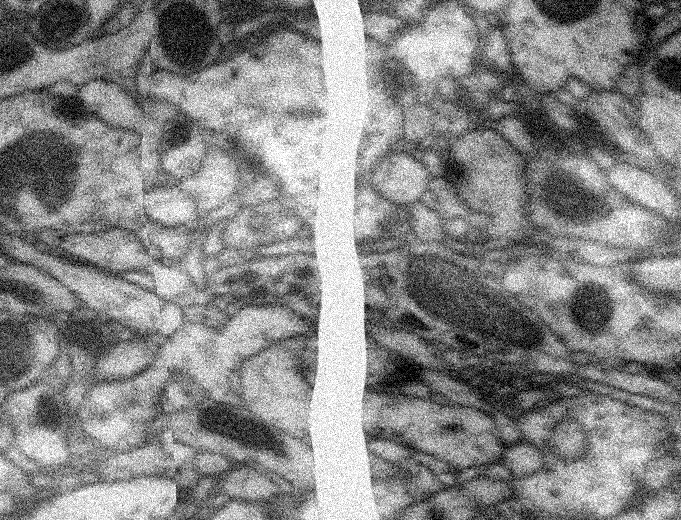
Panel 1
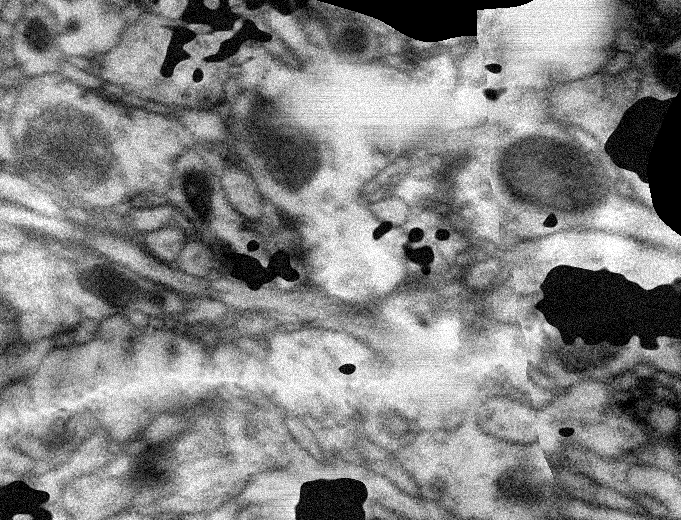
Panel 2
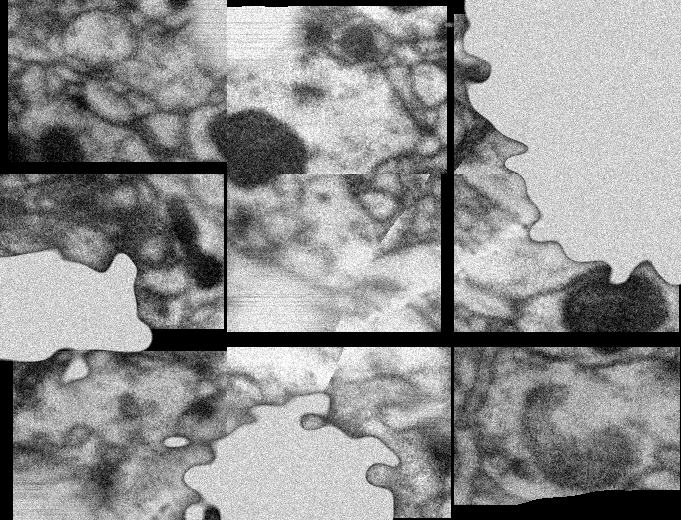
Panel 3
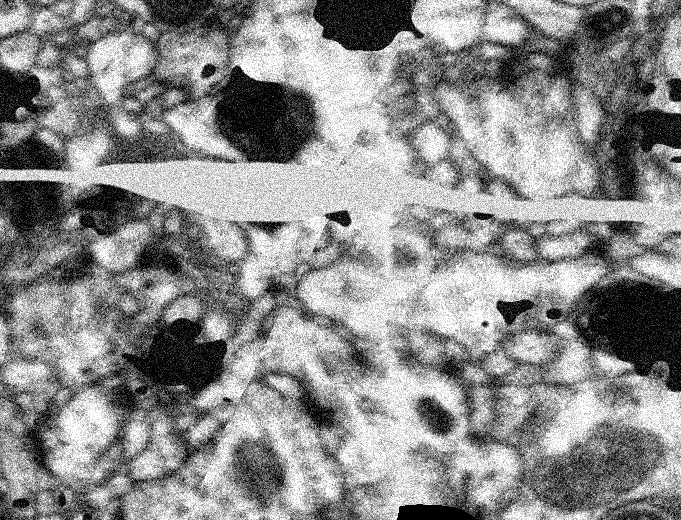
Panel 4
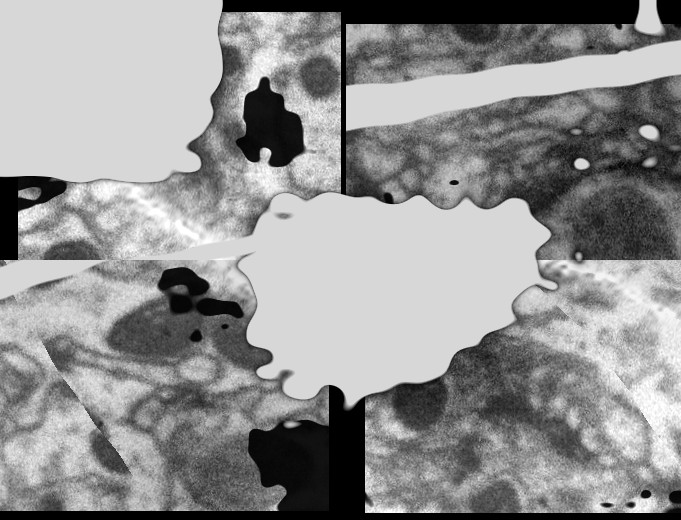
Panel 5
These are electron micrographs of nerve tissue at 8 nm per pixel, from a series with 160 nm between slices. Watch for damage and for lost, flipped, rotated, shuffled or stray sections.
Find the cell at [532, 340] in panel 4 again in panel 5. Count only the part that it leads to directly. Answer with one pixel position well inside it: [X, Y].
[199, 369]

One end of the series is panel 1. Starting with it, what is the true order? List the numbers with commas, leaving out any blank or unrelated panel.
1, 2, 3, 4, 5

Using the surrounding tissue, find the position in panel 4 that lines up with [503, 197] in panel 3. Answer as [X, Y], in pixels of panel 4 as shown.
[503, 178]

